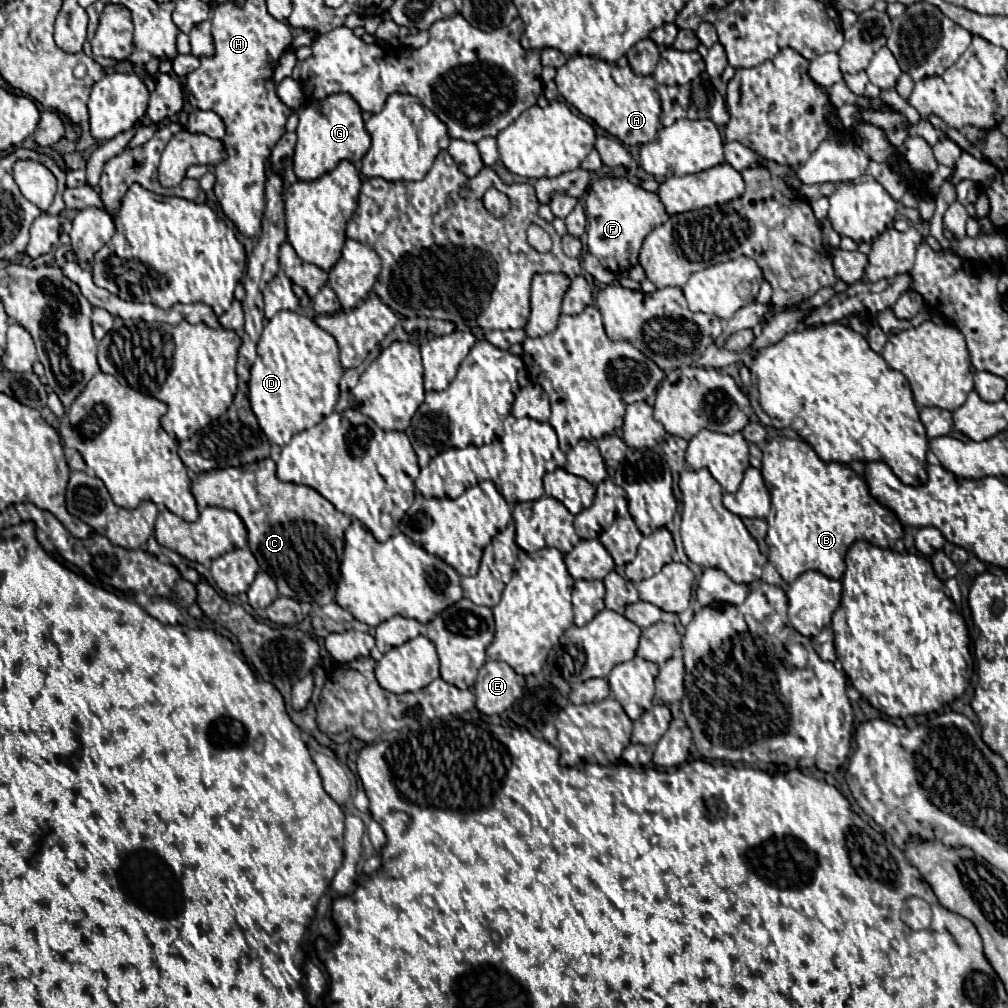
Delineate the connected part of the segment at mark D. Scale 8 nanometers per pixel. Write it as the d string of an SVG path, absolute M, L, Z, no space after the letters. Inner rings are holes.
M279 312L263 328L257 344L257 362L251 368L249 380L249 402L259 420L261 430L271 444L285 446L293 434L319 424L325 416L335 410L339 398L339 378L343 368L339 364L339 348L331 334L319 328L311 318L297 312Z

